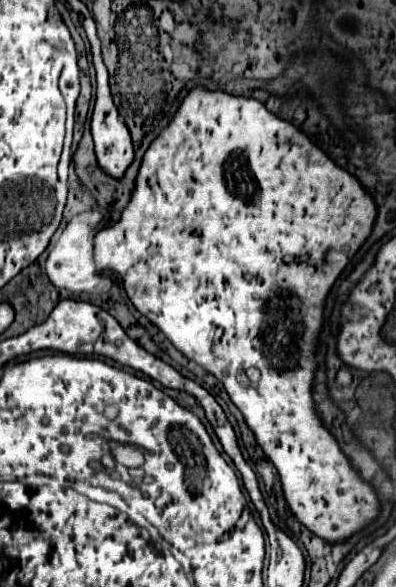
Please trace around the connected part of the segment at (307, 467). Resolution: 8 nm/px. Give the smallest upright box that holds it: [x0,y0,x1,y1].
[94,87,380,545]

